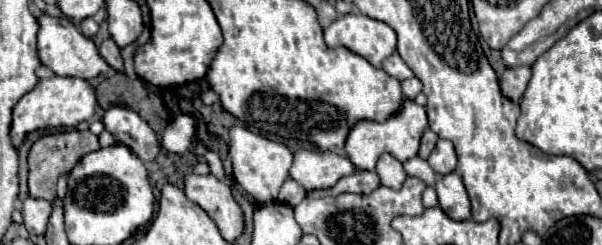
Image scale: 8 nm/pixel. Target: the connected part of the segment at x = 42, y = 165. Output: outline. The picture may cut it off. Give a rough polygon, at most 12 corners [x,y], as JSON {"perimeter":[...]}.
{"perimeter":[[90,131],[38,139],[28,153],[32,197],[52,201],[60,173],[100,149]]}

